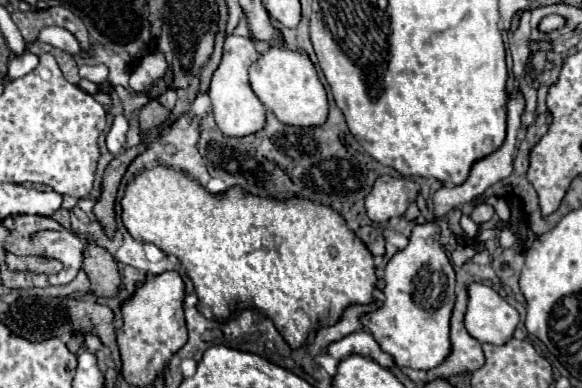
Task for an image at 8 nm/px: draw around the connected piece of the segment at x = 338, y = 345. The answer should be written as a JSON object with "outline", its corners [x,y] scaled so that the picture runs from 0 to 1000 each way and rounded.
{"outline":[[[612,851],[612,856],[591,866],[588,876],[570,881],[564,892],[564,912],[570,923],[577,923],[577,928],[588,928],[588,923],[595,923],[601,912],[622,912],[622,918],[632,918],[632,923],[646,928],[656,943],[667,943],[667,948],[680,943],[674,933],[674,923],[653,902],[653,892],[646,887],[646,876],[629,851]]]}

